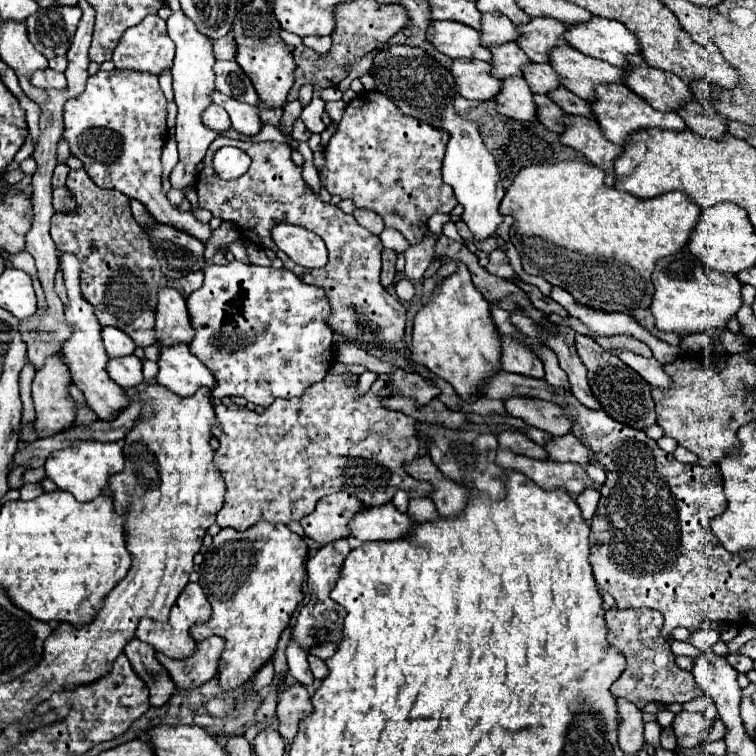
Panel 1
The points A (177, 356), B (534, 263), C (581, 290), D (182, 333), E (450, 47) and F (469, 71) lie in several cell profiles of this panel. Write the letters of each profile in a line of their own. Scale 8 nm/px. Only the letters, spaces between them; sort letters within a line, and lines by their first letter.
A
B C
D
E
F

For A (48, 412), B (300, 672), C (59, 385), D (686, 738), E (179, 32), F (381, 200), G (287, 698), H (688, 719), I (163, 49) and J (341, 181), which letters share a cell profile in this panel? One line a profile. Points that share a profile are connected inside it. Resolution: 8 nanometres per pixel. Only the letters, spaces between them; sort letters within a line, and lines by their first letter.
A C
B
D H
E
F J
G
I

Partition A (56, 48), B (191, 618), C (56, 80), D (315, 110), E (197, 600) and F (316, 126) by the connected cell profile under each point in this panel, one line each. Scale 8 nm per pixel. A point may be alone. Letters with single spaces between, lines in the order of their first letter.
A
B E
C
D F

